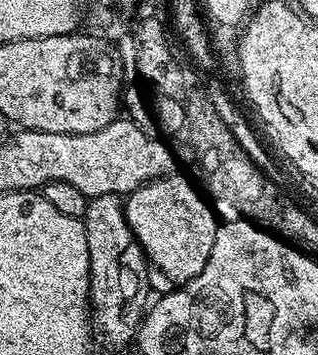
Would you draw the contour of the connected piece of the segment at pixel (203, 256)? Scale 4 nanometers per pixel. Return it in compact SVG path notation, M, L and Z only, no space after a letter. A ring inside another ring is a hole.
M170 175L148 181L124 198L125 218L145 252L149 288L154 294L164 295L181 288L195 279L211 259L219 218L206 194L198 186L197 189L187 178Z

